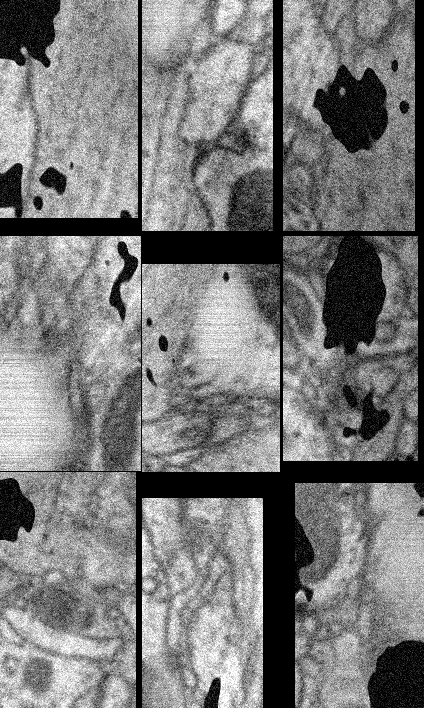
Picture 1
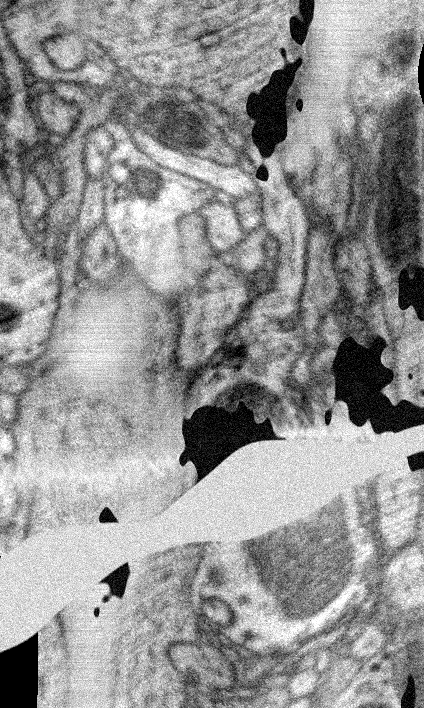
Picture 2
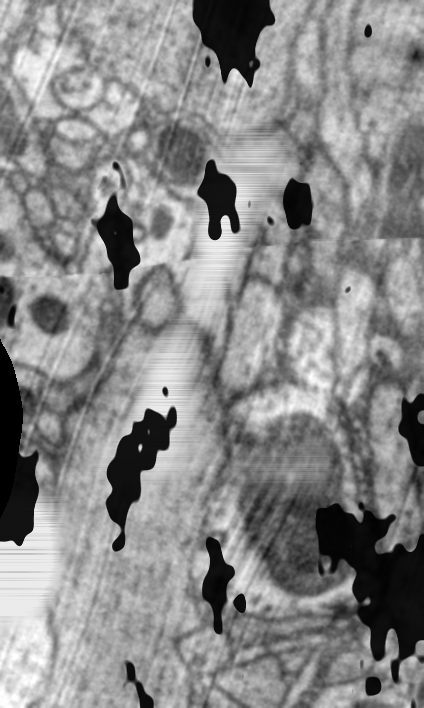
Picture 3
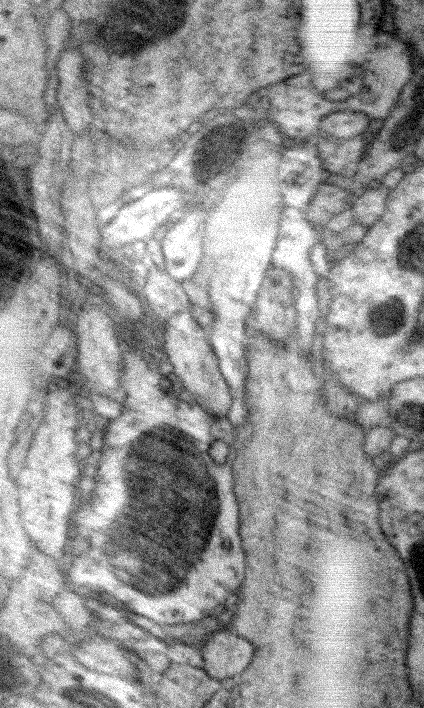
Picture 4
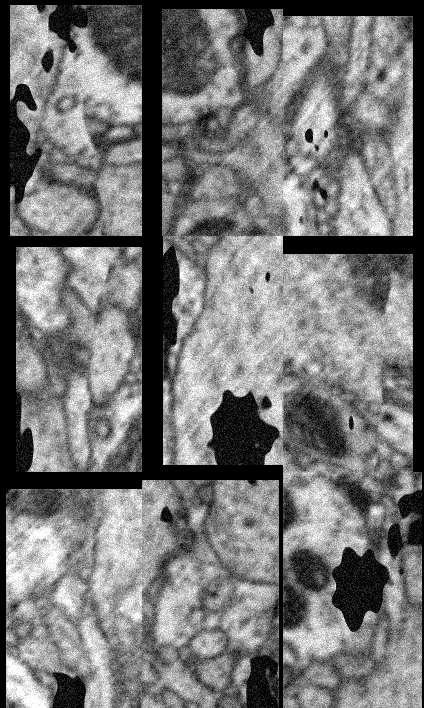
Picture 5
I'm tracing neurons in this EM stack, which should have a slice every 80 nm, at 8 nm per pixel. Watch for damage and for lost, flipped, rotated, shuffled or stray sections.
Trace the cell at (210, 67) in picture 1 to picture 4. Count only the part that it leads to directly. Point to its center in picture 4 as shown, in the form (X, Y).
(187, 347)

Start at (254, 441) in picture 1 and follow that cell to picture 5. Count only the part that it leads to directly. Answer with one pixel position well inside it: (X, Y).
(124, 198)

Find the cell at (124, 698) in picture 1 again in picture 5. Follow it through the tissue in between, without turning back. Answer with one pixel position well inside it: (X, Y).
(100, 272)

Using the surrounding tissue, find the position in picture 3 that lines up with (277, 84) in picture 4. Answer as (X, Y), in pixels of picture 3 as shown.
(135, 90)

